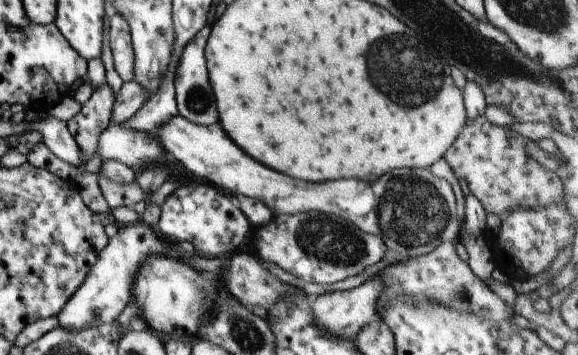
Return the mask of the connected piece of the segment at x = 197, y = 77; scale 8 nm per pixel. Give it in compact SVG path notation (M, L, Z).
M205 25L187 46L181 54L179 66L175 70L175 96L178 108L178 114L183 118L199 124L199 126L210 126L219 122L219 114L217 112L217 104L215 102L215 94L209 82L209 74L205 60L205 46L211 32L211 26Z

